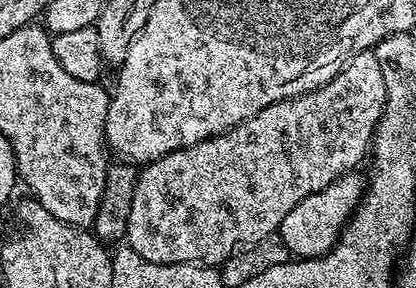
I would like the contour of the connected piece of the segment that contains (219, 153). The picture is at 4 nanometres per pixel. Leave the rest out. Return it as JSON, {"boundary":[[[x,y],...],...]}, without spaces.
{"boundary":[[[364,50],[354,54],[334,78],[327,80],[327,84],[314,90],[308,90],[306,94],[279,100],[275,104],[263,108],[263,112],[251,116],[243,124],[231,128],[226,134],[208,138],[199,144],[187,147],[186,150],[171,152],[160,158],[158,162],[148,163],[138,173],[135,184],[135,200],[131,200],[131,220],[127,220],[128,246],[135,252],[139,252],[139,256],[143,256],[143,260],[151,260],[155,264],[182,262],[183,264],[217,268],[242,246],[259,244],[259,240],[274,237],[280,231],[283,216],[287,216],[287,212],[291,212],[291,208],[295,208],[295,204],[299,204],[299,200],[307,200],[307,196],[320,190],[326,190],[332,182],[339,180],[344,174],[356,171],[357,165],[364,158],[366,161],[373,144],[373,133],[376,132],[381,113],[385,110],[386,100],[387,84],[383,80],[383,68],[379,68],[379,60],[375,60],[372,50]]]}

